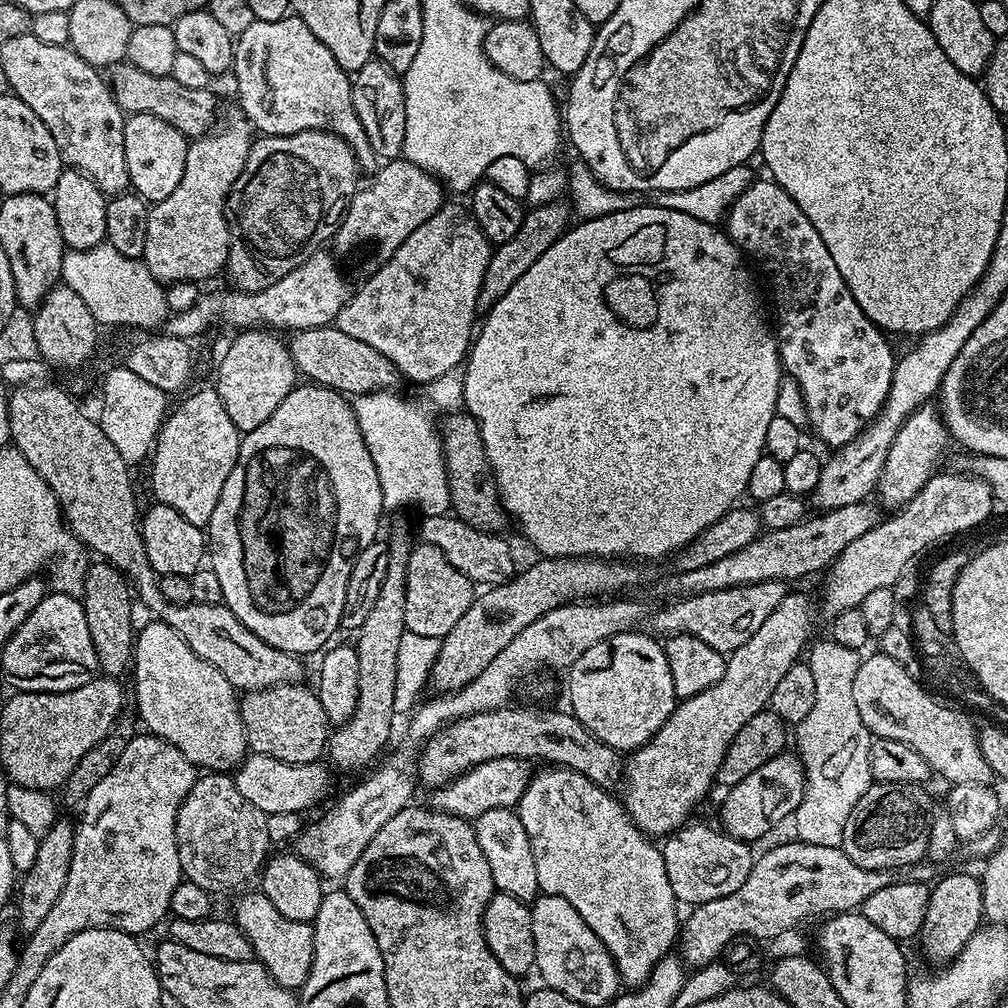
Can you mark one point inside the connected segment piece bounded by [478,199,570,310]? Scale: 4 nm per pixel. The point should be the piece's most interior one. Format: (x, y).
(541, 227)

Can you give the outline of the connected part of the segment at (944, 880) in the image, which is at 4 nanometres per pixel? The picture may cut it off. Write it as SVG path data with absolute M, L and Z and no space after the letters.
M952 872L949 876L941 875L939 879L931 885L928 894L928 905L926 906L926 918L920 927L918 942L924 946L925 952L935 958L938 964L944 964L957 956L970 942L973 934L981 928L984 920L984 885L979 879L976 880L968 872Z

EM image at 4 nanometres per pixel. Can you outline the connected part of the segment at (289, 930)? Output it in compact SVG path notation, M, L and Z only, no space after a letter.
M259 890L246 893L237 902L234 922L240 927L242 934L246 934L253 957L271 974L274 982L293 990L304 985L314 962L314 934L311 924L294 922L294 918L284 917L271 904L270 898L266 898Z

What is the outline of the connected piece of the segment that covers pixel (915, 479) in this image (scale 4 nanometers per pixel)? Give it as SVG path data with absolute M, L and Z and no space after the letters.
M924 403L912 412L910 418L897 430L886 454L886 466L882 468L880 480L876 483L876 492L881 500L879 503L889 504L892 510L908 504L910 498L914 498L914 494L918 494L918 490L922 490L922 486L926 486L928 479L937 471L936 463L943 458L948 444L950 437L948 427L944 425L944 417L931 403Z

